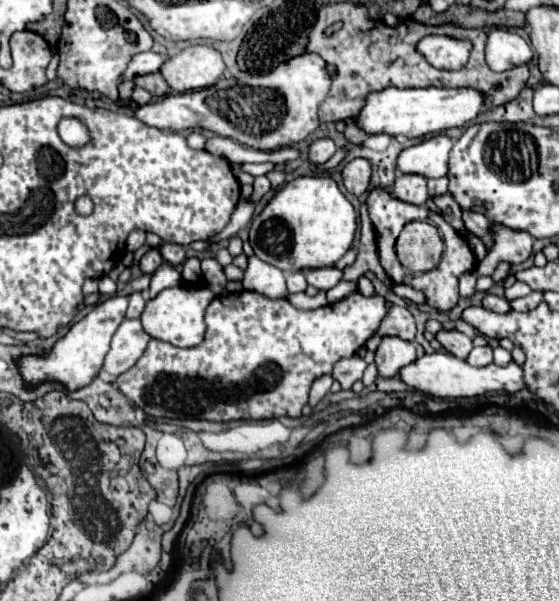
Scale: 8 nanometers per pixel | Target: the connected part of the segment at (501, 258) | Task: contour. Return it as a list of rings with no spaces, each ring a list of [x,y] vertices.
[[[492,224],[492,246],[482,262],[478,262],[478,276],[492,276],[500,262],[520,264],[532,254],[532,236],[522,230],[512,230],[502,224]]]

